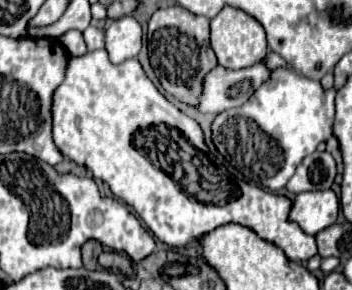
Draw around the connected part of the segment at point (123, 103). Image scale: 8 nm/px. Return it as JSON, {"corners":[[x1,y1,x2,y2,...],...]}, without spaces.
{"corners":[[105,48,87,52,81,58,69,58,69,72,53,96,53,140,65,158,87,166,93,178,109,184,115,198,129,204,157,240,169,248,185,248,197,244,215,228,233,222,251,228,259,238,279,246,289,260,303,262,317,252,315,238,305,234,299,224,287,220,291,200,285,196,271,194,257,186,235,190,225,204,221,204,221,200,203,202,187,194,133,144,137,132,159,124,177,129,194,148,210,154,198,123,159,94,137,58,115,66]]}

